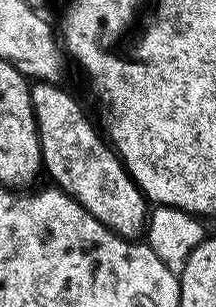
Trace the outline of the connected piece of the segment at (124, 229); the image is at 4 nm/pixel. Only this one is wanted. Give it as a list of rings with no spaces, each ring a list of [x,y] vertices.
[[[34,82],[30,86],[33,114],[40,139],[42,166],[46,174],[65,193],[71,194],[81,206],[99,219],[112,233],[130,239],[147,225],[147,198],[125,170],[106,138],[87,120],[80,105],[60,84]]]

